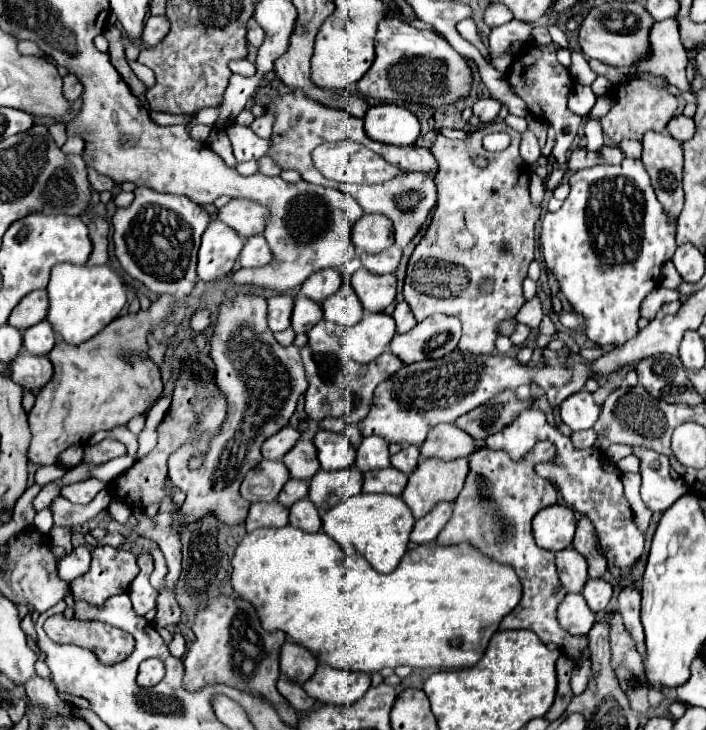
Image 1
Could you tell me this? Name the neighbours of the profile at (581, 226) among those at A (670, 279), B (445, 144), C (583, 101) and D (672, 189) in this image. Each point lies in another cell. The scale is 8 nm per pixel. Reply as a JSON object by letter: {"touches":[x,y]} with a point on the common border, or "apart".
{"A":{"touches":[661,271]},"B":{"touches":[537,238]},"C":"apart","D":{"touches":[655,190]}}

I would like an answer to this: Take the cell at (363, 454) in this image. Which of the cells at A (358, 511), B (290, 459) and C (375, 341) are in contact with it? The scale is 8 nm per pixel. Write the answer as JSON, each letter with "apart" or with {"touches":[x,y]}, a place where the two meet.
{"A":"apart","B":"apart","C":"apart"}

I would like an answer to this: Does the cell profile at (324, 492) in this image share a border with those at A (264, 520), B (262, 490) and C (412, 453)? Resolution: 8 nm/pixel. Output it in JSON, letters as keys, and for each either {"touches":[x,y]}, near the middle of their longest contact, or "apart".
{"A":"apart","B":"apart","C":"apart"}

